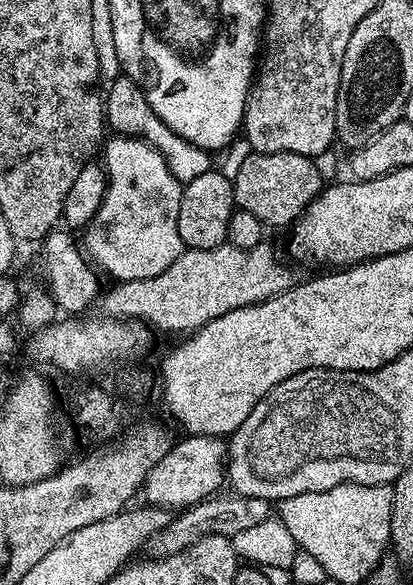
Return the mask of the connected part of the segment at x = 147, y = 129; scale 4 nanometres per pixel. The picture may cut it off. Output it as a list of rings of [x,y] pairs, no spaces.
[[[120,73],[117,76],[117,79],[109,85],[108,91],[106,87],[106,94],[102,99],[107,126],[111,130],[113,127],[116,135],[130,135],[134,139],[141,139],[150,144],[158,153],[162,153],[170,173],[174,173],[174,177],[181,185],[194,181],[194,177],[202,177],[202,173],[213,170],[213,156],[209,152],[178,137],[178,133],[174,133],[174,129],[170,129],[170,125],[166,125],[162,117],[154,113],[154,109],[150,109],[140,86],[126,74]]]

